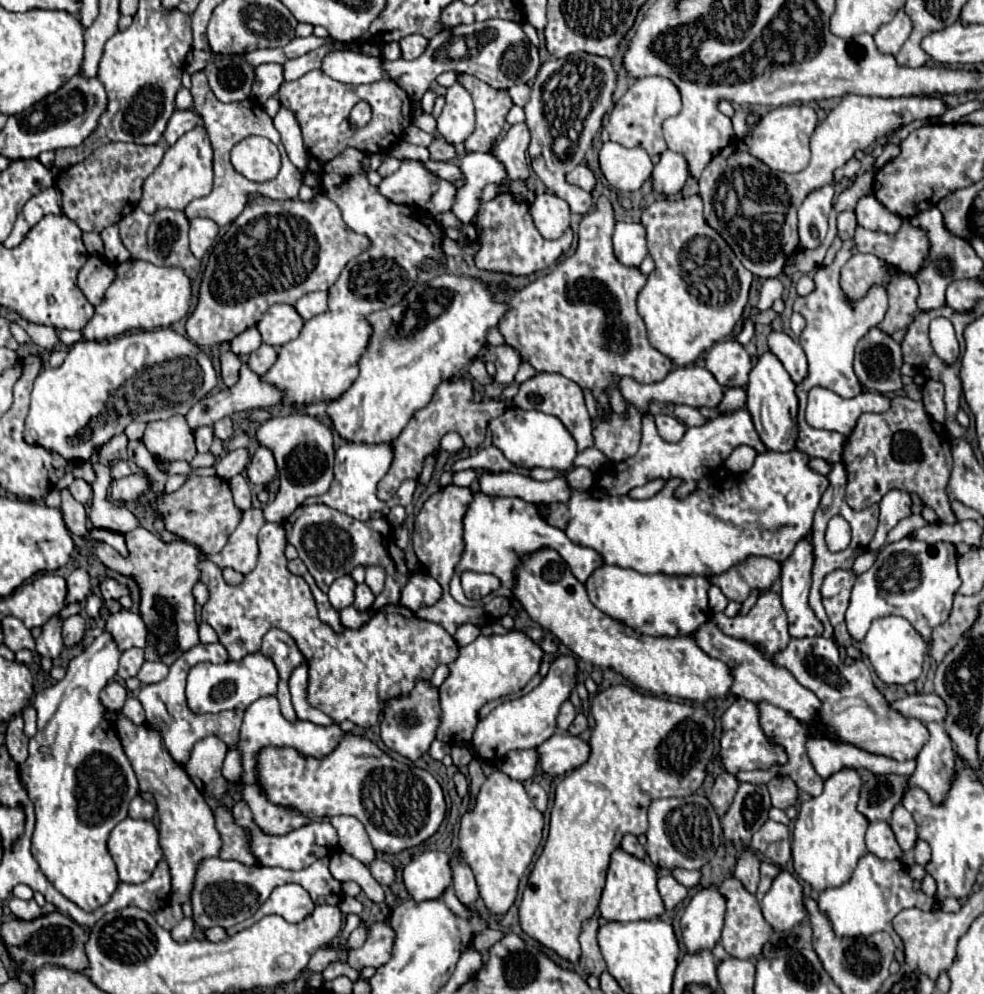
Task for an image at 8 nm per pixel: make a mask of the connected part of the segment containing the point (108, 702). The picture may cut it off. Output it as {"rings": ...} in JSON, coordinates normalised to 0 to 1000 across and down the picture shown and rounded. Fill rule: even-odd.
{"rings":[[[110,686],[102,698],[102,708],[108,714],[122,714],[124,708],[128,706],[128,692],[122,690],[120,686]]]}

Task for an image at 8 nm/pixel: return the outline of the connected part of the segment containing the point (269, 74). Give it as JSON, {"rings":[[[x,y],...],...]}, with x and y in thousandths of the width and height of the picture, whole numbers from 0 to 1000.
{"rings":[[[266,64],[258,70],[258,87],[256,87],[256,97],[268,105],[274,97],[278,97],[289,82],[287,78],[287,66],[285,64]]]}

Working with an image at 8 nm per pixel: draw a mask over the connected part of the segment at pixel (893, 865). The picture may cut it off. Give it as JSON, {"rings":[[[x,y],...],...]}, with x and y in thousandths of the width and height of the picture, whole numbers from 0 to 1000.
{"rings":[[[880,859],[872,865],[872,871],[864,883],[864,887],[837,895],[831,903],[831,911],[839,924],[843,924],[843,930],[848,932],[848,940],[854,944],[878,944],[880,940],[888,938],[902,938],[909,944],[911,952],[911,966],[913,970],[919,968],[919,950],[913,944],[913,940],[907,934],[907,924],[919,915],[919,913],[935,913],[935,915],[947,915],[949,903],[941,901],[935,895],[927,893],[927,883],[923,881],[921,873],[915,865],[894,865],[888,859]]]}

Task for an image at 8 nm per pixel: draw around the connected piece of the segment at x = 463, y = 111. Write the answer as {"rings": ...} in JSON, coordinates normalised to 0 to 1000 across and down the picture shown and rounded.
{"rings":[[[463,82],[453,91],[453,107],[445,119],[443,135],[457,145],[472,143],[482,133],[482,105],[478,95]]]}

